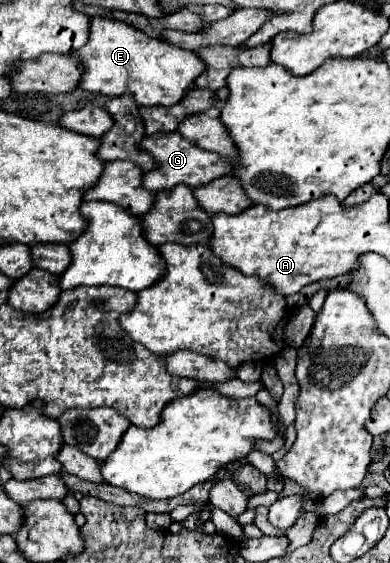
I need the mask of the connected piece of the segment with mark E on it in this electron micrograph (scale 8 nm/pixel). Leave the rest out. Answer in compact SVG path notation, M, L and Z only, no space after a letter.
M101 16L91 18L87 44L69 56L79 60L83 66L83 76L77 84L81 90L105 96L121 96L129 92L141 106L177 104L185 92L193 88L195 78L205 70L205 64L195 56L195 52L177 48L161 38L151 38L125 22Z

